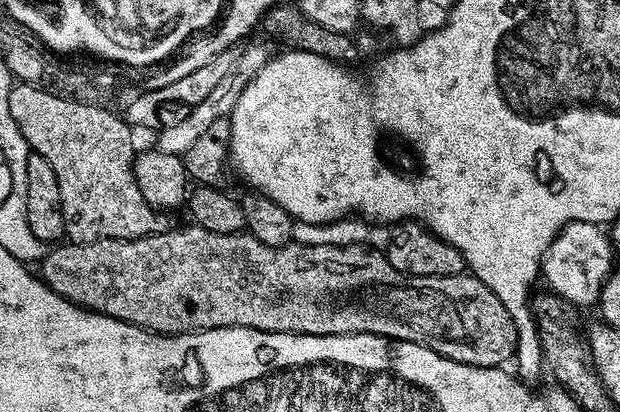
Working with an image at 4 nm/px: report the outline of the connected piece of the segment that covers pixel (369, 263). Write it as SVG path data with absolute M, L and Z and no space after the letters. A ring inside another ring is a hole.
M188 223L182 229L176 229L176 227L170 227L163 233L152 233L146 237L136 237L135 239L111 239L110 237L104 237L98 241L88 241L87 243L57 243L52 246L46 252L45 256L41 258L39 262L39 276L46 285L51 287L51 291L55 291L59 295L63 295L63 299L67 299L71 303L75 303L79 307L84 309L90 309L96 313L105 313L108 317L114 317L115 319L123 319L127 323L131 323L135 327L143 327L147 331L152 333L194 333L197 329L214 329L215 327L251 327L252 329L258 329L259 331L271 331L272 333L302 333L303 335L347 335L348 333L374 333L380 337L391 337L394 341L410 341L411 343L419 343L420 345L426 345L431 351L435 351L439 355L443 355L447 359L452 361L458 361L464 365L478 365L484 369L495 369L506 364L505 360L512 358L517 352L517 328L515 323L511 319L509 309L503 307L503 303L499 303L499 299L492 293L492 291L486 287L478 277L472 275L466 275L460 273L459 275L451 275L450 277L408 277L406 273L400 273L395 271L395 267L391 267L391 263L386 259L384 252L380 249L368 248L358 243L347 244L345 246L309 246L300 245L296 243L290 243L288 245L280 245L279 247L273 247L267 243L259 243L259 239L255 239L248 231L242 231L240 233L220 233L219 231L207 231L201 225L196 223Z

